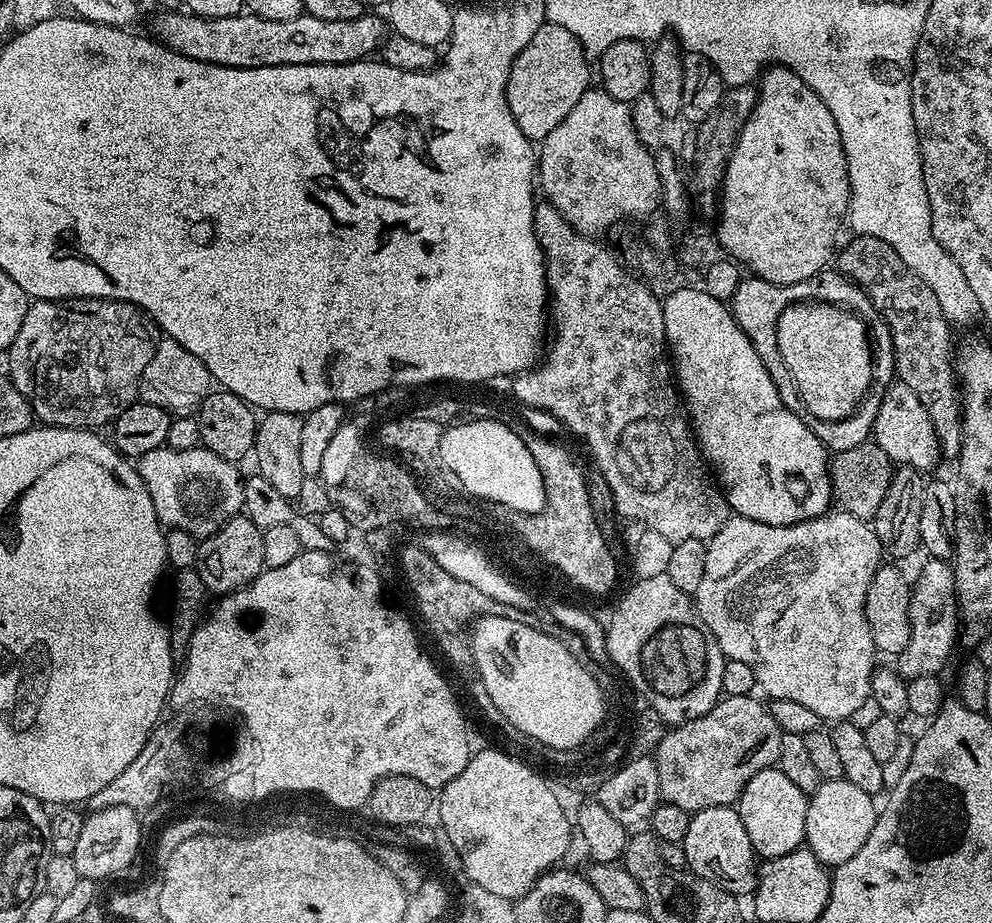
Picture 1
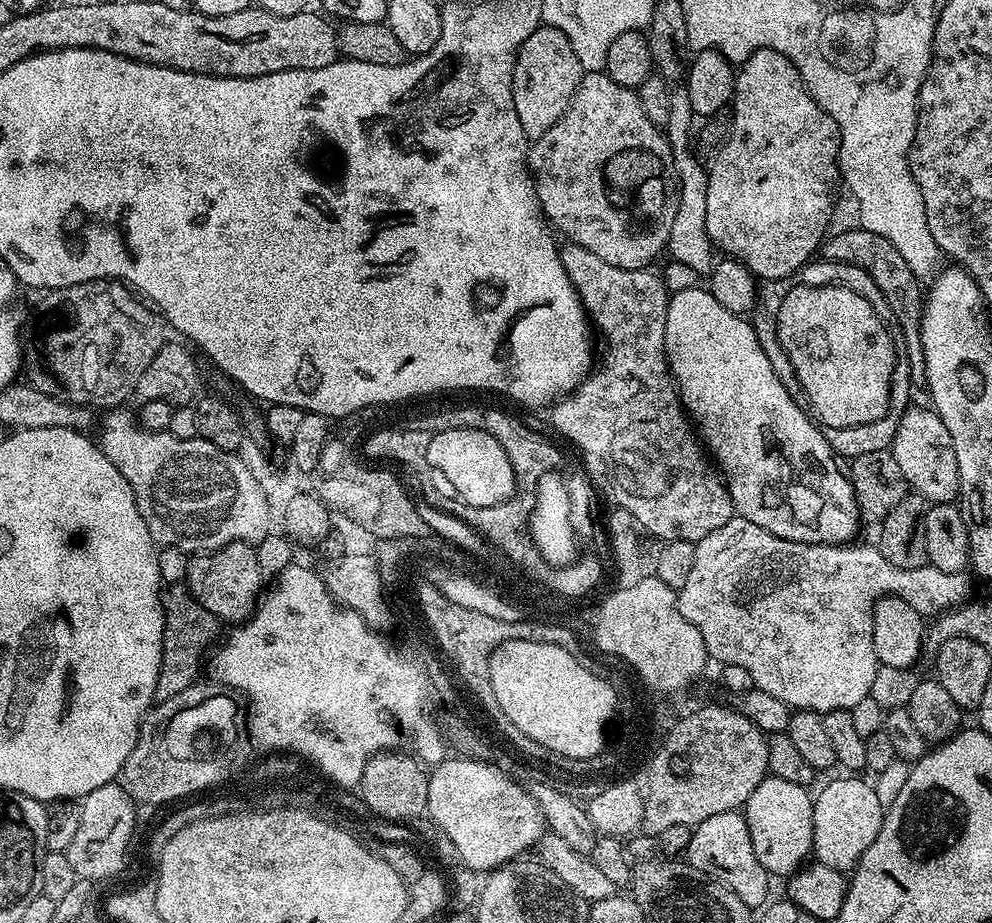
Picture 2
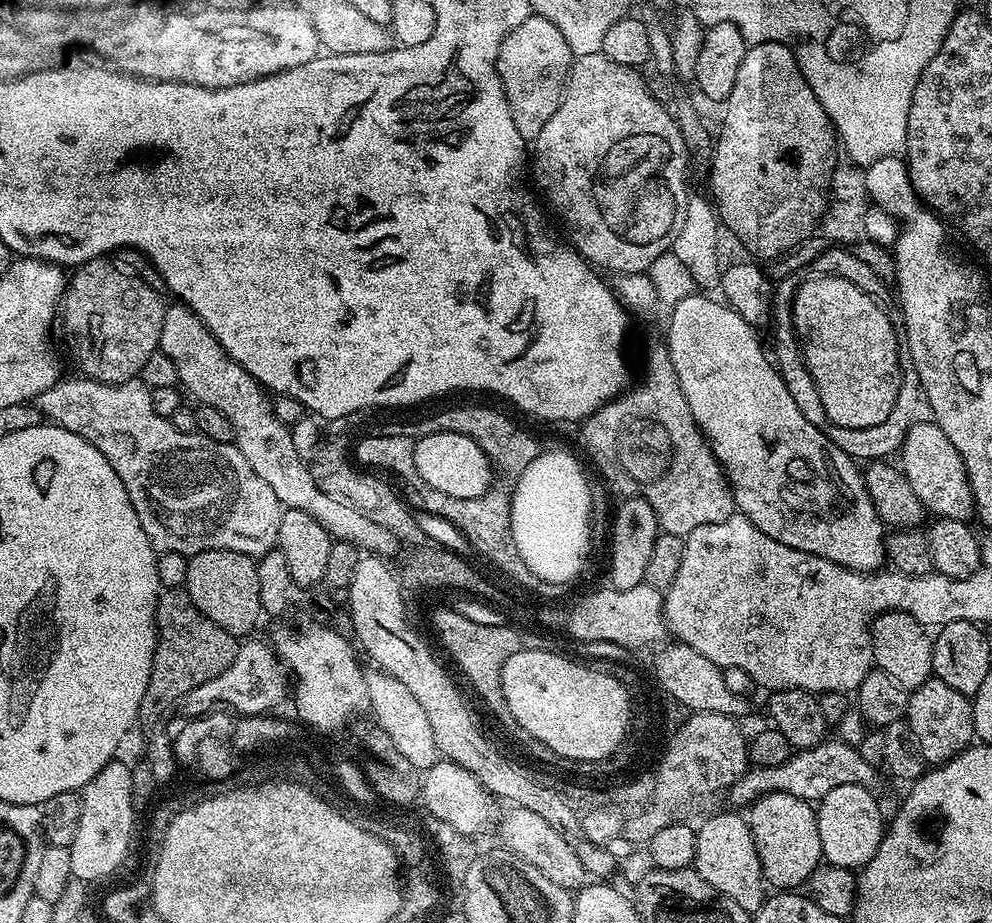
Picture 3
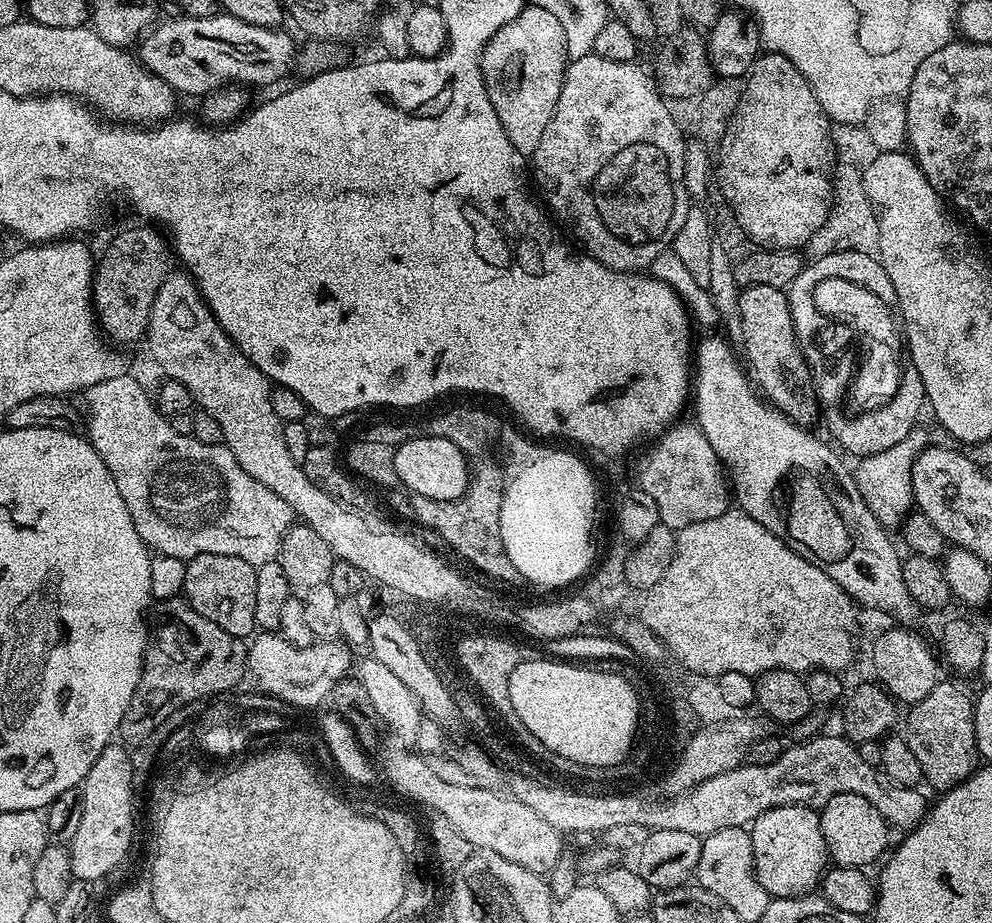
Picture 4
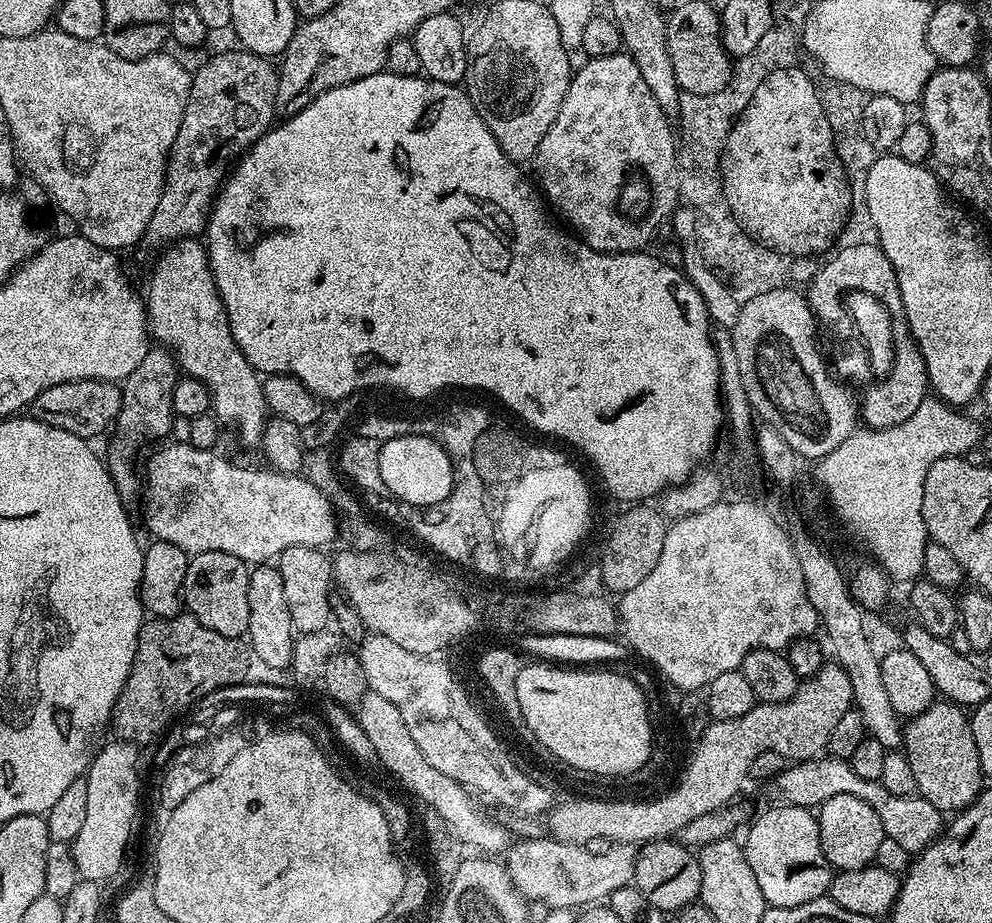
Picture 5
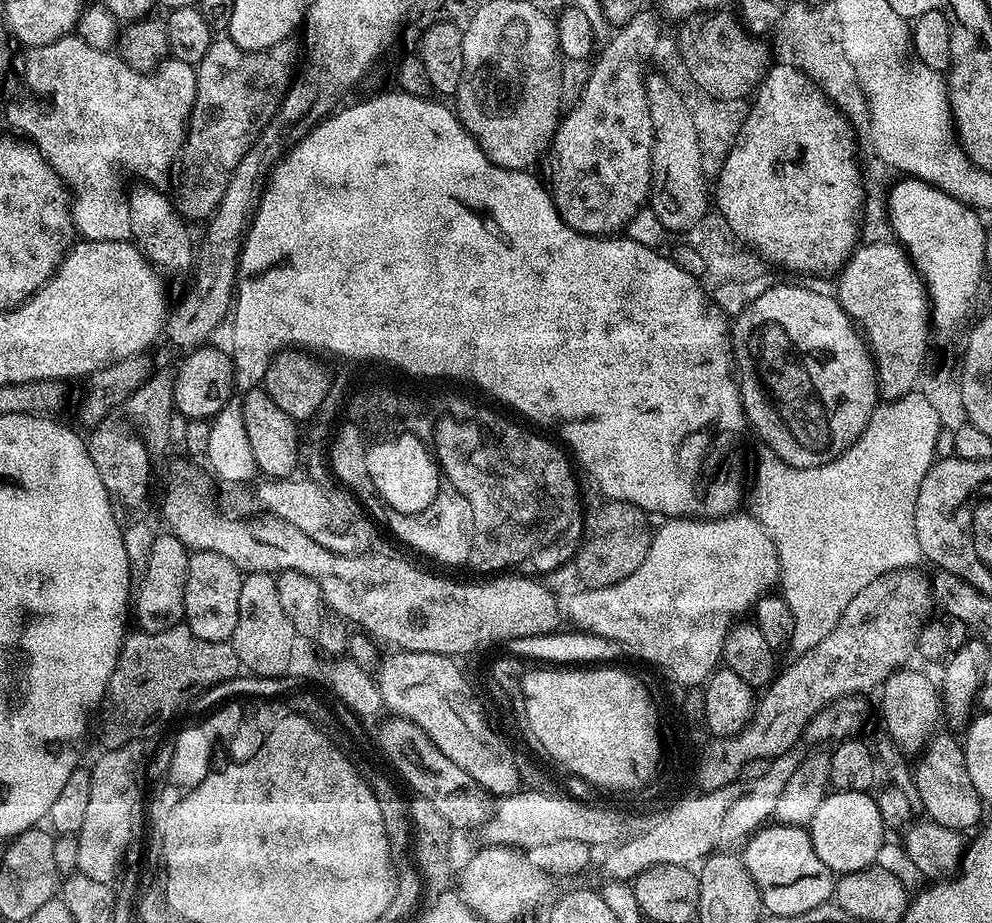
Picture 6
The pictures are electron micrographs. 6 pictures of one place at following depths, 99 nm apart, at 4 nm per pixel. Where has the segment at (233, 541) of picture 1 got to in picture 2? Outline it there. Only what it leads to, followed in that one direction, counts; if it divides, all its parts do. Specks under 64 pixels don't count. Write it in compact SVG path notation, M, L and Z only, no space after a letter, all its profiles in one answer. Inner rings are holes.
M235 540L226 546L222 546L217 552L205 552L196 554L188 562L187 585L192 592L192 597L210 614L214 614L216 619L228 626L235 626L248 619L256 611L256 605L262 595L260 583L265 583L266 578L258 570L258 558L256 557L255 547L251 543Z

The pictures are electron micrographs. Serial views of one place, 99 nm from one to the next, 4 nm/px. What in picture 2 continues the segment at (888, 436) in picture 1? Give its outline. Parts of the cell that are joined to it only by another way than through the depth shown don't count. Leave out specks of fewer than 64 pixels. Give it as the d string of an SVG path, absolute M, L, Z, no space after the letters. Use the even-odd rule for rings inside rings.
M910 406L904 411L890 451L894 462L902 466L902 474L915 495L932 504L950 504L959 497L958 458L954 454L950 430L946 430L946 422L942 422L931 407Z

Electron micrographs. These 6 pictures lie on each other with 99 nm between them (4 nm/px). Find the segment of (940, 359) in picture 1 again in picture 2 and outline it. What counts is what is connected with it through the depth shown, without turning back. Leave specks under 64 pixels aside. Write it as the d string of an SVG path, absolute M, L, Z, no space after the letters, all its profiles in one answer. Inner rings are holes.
M859 226L842 230L842 234L836 236L829 235L823 243L822 256L826 260L840 260L843 264L859 266L866 270L866 274L870 274L870 278L874 278L878 290L882 290L886 302L890 302L890 310L894 310L894 318L898 318L904 331L912 379L916 382L923 381L924 355L920 341L920 319L924 313L925 293L922 291L921 281L916 279L914 270L910 270L906 258L902 258L902 254L898 254L898 250L894 250L894 246L886 242L886 238L881 238L879 234L870 234L870 230Z

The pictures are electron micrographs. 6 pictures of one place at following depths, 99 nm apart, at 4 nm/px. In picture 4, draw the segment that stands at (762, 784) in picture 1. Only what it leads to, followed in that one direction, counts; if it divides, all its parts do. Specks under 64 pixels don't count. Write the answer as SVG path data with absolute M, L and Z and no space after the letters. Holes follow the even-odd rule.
M801 804L771 808L752 821L750 831L755 874L769 897L807 896L823 881L830 857L817 809Z

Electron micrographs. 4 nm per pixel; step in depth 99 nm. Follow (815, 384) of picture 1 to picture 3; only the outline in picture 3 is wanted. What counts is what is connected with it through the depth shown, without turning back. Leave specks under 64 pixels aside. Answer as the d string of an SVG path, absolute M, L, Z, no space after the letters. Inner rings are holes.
M812 276L793 293L790 307L792 325L801 346L804 362L816 384L825 419L840 428L862 429L876 426L890 414L901 389L903 369L898 362L895 323L872 296L837 276Z

